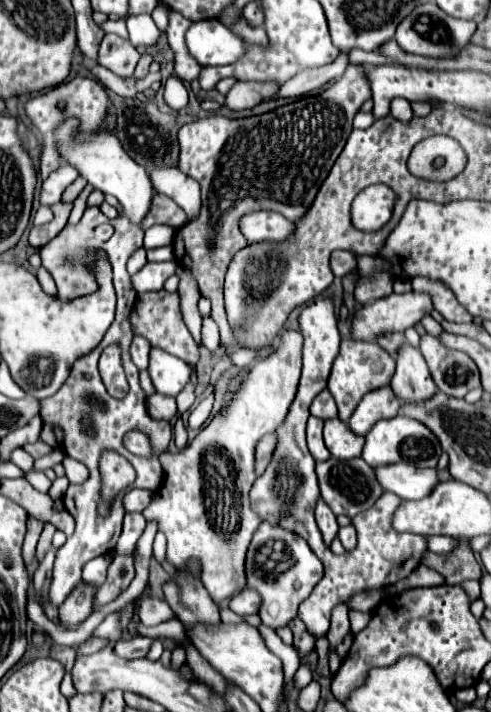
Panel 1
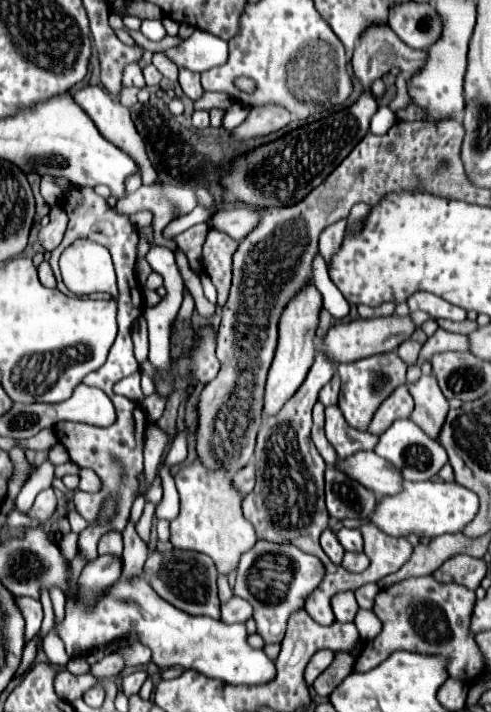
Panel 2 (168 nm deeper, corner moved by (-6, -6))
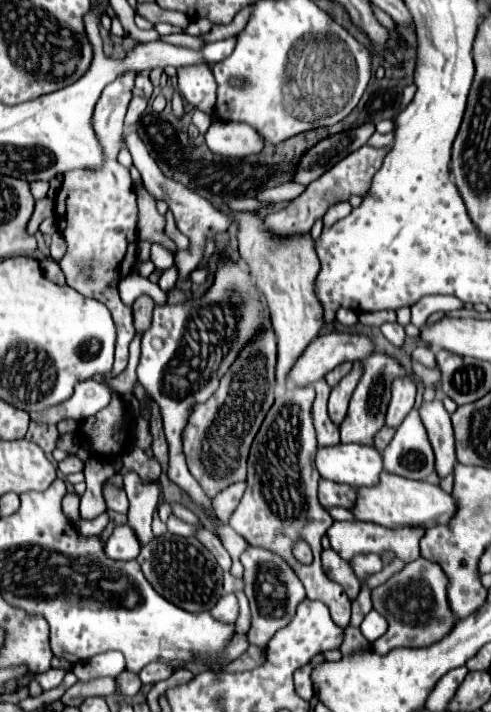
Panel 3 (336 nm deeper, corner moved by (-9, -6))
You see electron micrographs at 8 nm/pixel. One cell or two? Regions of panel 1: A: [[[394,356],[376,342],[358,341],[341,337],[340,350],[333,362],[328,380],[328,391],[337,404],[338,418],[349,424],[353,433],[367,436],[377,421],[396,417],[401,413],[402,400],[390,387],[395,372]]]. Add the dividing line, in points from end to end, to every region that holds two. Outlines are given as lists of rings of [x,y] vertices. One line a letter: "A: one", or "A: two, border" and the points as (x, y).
A: two, border (389, 386), (384, 385), (370, 390), (358, 402), (348, 418), (348, 422)

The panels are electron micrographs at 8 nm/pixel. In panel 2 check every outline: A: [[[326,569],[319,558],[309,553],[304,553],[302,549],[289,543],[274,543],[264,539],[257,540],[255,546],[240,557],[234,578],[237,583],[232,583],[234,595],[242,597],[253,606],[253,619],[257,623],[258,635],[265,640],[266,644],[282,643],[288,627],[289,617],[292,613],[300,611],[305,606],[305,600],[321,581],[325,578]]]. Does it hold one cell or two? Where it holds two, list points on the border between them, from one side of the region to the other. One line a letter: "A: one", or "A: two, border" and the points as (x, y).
A: one

